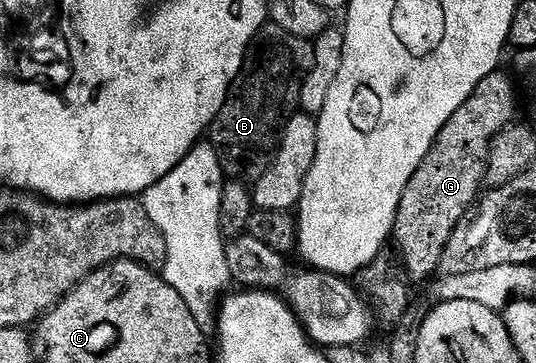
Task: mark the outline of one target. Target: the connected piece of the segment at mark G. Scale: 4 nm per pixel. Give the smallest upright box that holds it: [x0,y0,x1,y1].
[391,72,518,283]

